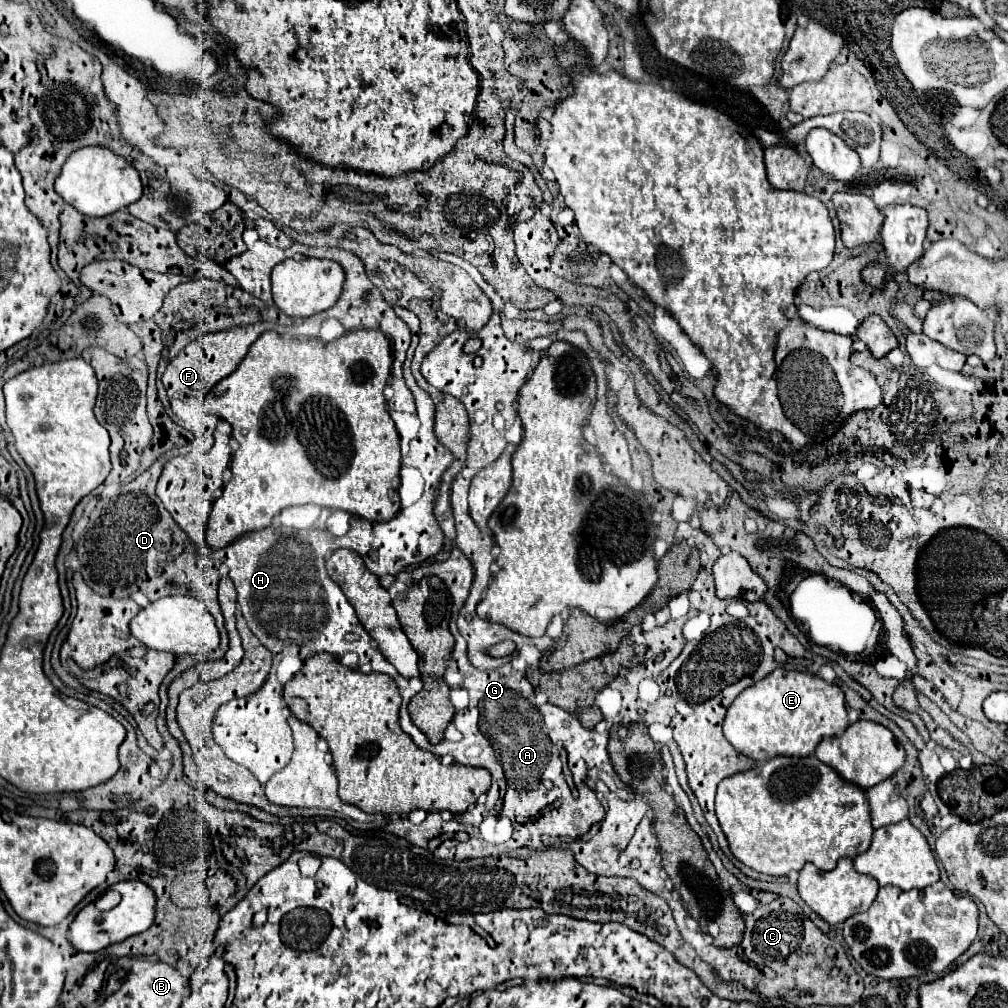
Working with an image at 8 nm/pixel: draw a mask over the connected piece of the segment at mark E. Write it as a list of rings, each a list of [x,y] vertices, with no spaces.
[[[779,668],[733,700],[723,722],[723,734],[741,754],[765,762],[779,754],[807,756],[825,736],[841,734],[847,726],[845,700],[839,686],[827,684],[809,672]]]

